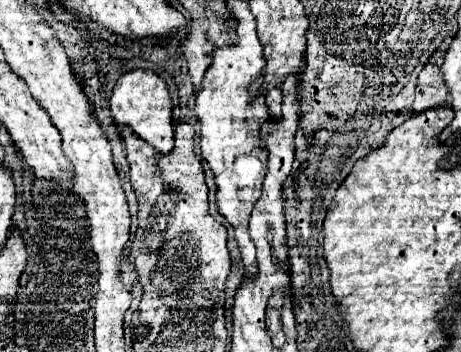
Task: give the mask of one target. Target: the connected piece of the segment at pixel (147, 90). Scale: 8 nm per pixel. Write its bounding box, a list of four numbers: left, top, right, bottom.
[110,70,174,154]

